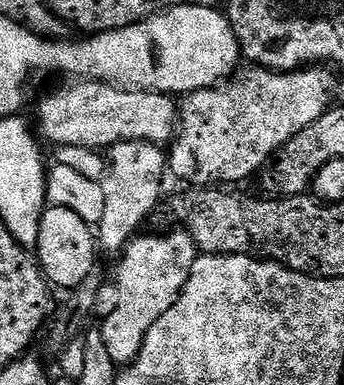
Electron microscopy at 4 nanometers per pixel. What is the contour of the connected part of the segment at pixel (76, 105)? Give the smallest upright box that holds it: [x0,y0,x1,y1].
[37,79,178,151]

